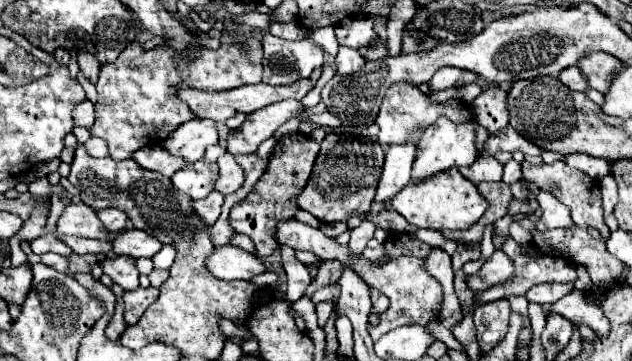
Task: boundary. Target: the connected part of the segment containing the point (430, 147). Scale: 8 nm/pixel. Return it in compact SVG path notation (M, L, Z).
M440 117L434 125L430 125L422 139L420 139L420 145L416 147L416 161L412 163L412 177L410 177L410 183L420 183L420 181L426 181L438 173L444 173L448 171L450 167L466 167L466 165L472 165L472 161L476 159L476 135L474 135L474 129L476 129L476 123L470 121L470 123L464 123L464 125L456 125L452 123L450 119L446 117Z

